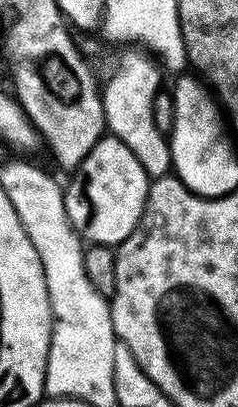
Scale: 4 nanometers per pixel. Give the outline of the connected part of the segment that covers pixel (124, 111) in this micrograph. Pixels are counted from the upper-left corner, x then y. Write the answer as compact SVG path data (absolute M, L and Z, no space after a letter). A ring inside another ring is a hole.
M127 47L123 54L115 61L115 70L101 85L106 132L112 137L121 139L133 155L137 155L137 163L145 167L148 178L166 177L172 172L171 142L168 134L157 127L157 119L153 119L153 103L155 96L161 91L159 73L161 65L150 52L139 47Z

